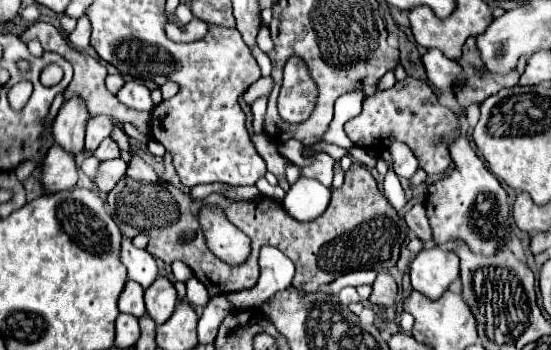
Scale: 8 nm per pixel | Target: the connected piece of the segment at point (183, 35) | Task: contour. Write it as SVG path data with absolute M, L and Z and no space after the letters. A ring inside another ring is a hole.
M193 18L185 26L185 30L179 30L175 24L167 24L165 30L167 30L167 36L171 40L175 40L175 42L195 42L195 40L201 40L207 34L209 24L203 22L203 20L199 20L199 18Z

